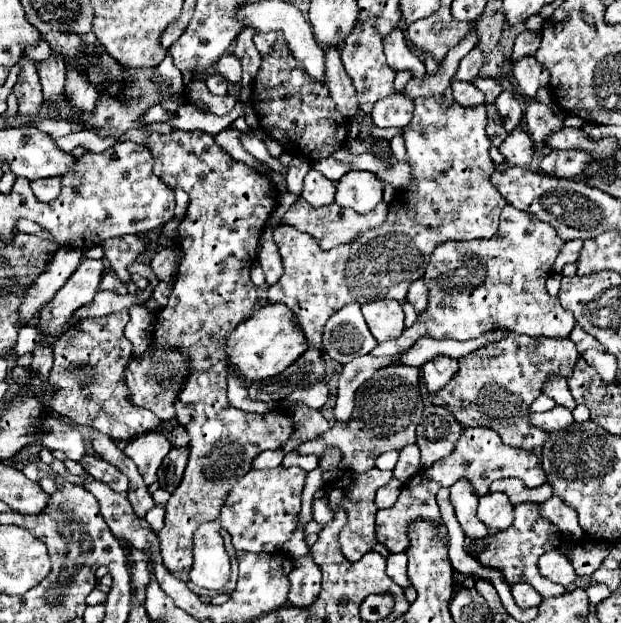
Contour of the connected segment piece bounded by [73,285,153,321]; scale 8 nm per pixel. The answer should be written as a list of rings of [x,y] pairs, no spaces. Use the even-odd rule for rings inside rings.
[[[147,285],[145,289],[137,289],[135,293],[127,293],[127,295],[117,295],[117,293],[99,289],[99,293],[89,305],[83,305],[81,309],[73,313],[73,319],[81,321],[89,317],[105,317],[105,315],[111,315],[113,311],[121,311],[121,309],[129,309],[131,305],[145,303],[147,299],[151,299],[151,295],[153,295],[151,285]]]

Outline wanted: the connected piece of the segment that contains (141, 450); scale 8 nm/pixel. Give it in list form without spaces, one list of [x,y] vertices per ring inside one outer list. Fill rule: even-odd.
[[[149,431],[129,441],[123,451],[127,457],[131,457],[137,463],[137,469],[143,475],[145,484],[151,485],[158,481],[157,472],[169,449],[171,449],[171,443],[161,431]]]

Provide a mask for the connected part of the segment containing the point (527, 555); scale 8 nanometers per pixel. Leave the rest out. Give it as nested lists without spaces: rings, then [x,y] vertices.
[[[525,503],[525,505],[517,505],[515,507],[515,521],[509,529],[493,533],[489,537],[485,537],[485,545],[487,549],[483,553],[479,553],[477,561],[481,565],[499,569],[505,575],[505,581],[509,585],[515,583],[527,583],[531,585],[541,597],[557,597],[563,595],[565,589],[553,581],[547,581],[537,567],[537,561],[543,553],[551,551],[551,549],[559,549],[563,543],[563,535],[559,531],[557,525],[553,525],[551,521],[543,519],[539,513],[539,505],[537,503]]]

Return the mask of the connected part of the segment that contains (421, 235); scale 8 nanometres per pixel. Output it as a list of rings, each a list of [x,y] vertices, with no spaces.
[[[419,97],[415,101],[415,113],[411,123],[403,129],[405,145],[407,145],[407,163],[413,173],[413,187],[407,191],[399,191],[391,205],[389,215],[379,227],[373,227],[365,233],[359,233],[349,243],[339,245],[337,249],[323,251],[317,243],[305,233],[297,233],[297,229],[289,229],[289,225],[279,225],[273,233],[273,241],[279,247],[279,255],[283,259],[283,277],[277,285],[271,285],[267,295],[271,303],[283,303],[287,305],[303,329],[309,343],[313,343],[317,349],[321,347],[323,327],[327,319],[337,313],[347,303],[371,303],[379,299],[395,299],[405,301],[409,285],[423,277],[427,269],[427,261],[437,245],[441,245],[447,239],[453,241],[469,241],[469,239],[489,239],[497,233],[499,227],[499,215],[505,207],[503,195],[491,185],[491,175],[495,171],[495,165],[489,157],[491,141],[485,135],[487,127],[487,113],[485,105],[475,107],[463,107],[453,97]]]

